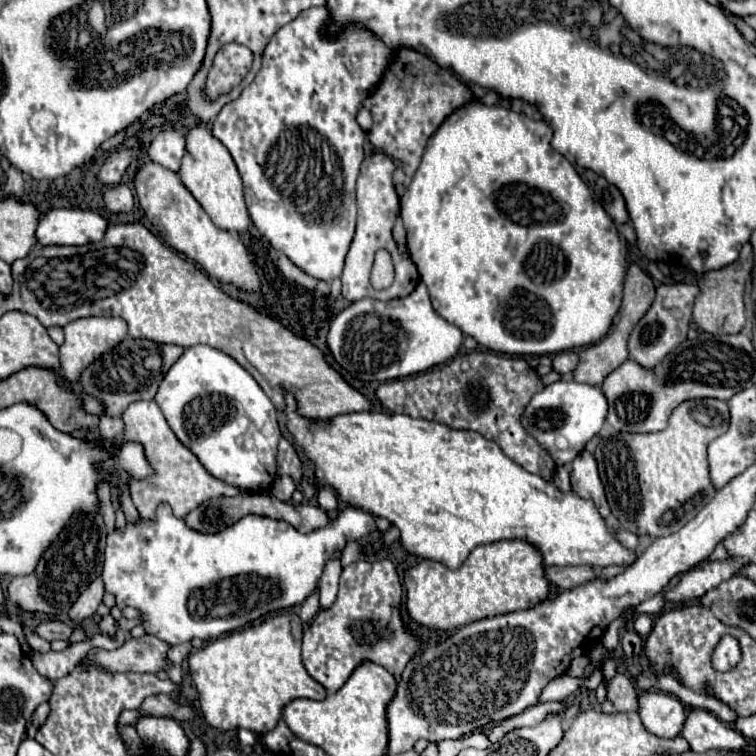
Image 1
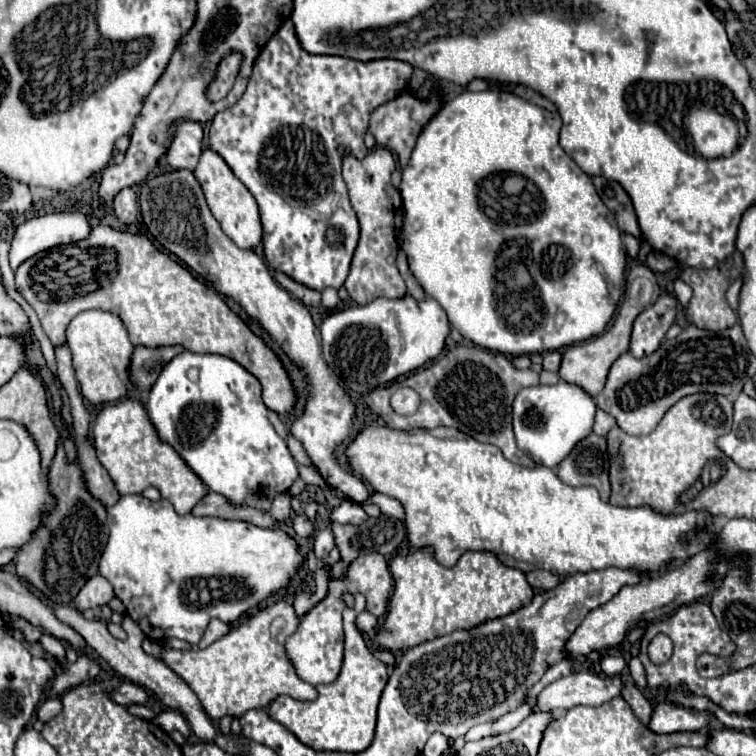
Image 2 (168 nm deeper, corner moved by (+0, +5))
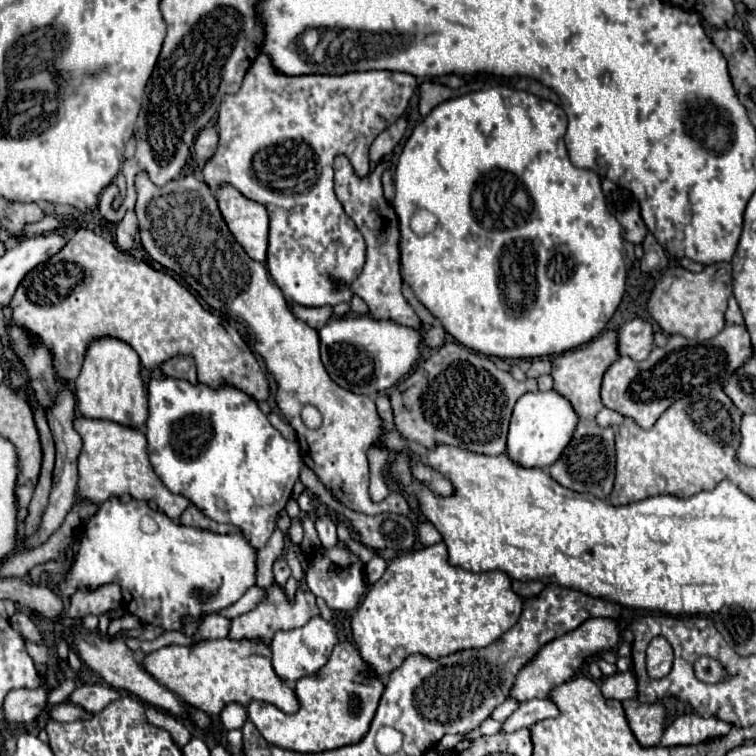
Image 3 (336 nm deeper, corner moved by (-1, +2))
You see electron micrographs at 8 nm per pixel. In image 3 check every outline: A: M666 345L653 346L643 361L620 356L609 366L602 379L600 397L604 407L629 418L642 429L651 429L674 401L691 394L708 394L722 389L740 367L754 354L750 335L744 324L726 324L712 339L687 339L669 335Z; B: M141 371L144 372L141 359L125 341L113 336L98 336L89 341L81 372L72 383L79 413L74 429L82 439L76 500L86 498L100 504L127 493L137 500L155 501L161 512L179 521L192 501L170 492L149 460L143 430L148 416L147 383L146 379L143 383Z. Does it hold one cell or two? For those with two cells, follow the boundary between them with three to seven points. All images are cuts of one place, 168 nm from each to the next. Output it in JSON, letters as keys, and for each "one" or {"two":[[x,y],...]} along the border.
{"A":"one","B":{"two":[[78,414],[90,418],[107,418],[142,429]]}}

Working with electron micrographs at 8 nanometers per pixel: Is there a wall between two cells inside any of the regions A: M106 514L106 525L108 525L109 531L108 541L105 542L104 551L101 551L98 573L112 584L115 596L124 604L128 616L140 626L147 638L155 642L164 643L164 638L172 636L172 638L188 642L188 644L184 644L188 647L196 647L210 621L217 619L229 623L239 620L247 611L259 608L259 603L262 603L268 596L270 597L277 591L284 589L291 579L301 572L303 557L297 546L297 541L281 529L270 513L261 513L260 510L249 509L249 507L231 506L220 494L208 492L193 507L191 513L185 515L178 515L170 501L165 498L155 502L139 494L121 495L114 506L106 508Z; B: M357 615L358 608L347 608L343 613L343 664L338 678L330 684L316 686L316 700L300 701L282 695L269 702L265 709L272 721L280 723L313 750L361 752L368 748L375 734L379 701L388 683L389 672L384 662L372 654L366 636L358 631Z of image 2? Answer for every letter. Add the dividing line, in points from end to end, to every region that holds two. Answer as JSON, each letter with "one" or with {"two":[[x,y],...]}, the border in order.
{"A":{"two":[[190,513],[197,516],[215,516],[224,520],[248,521],[266,528],[278,526]]},"B":"one"}

